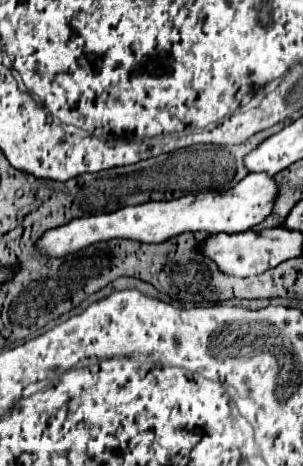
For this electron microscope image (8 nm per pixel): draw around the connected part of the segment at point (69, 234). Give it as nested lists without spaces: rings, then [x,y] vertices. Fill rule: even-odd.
[[[263,172],[249,174],[235,188],[225,192],[203,192],[187,198],[177,198],[171,202],[147,202],[143,206],[125,206],[109,214],[93,214],[93,216],[71,220],[65,226],[45,232],[37,240],[37,250],[45,252],[47,256],[63,258],[95,242],[113,240],[113,238],[129,238],[129,240],[151,244],[151,242],[165,242],[171,236],[177,236],[183,232],[197,232],[197,230],[205,230],[211,234],[245,232],[261,224],[273,212],[273,204],[277,196],[279,196],[279,184],[275,178]]]

